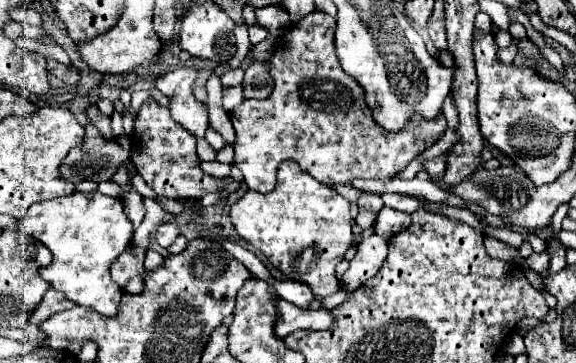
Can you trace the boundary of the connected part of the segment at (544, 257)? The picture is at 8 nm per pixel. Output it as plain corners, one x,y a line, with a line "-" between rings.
545,248
543,252
533,252
531,256
525,258
525,266
537,274
541,274
543,270
549,270
549,262
551,262
551,254
549,254
549,248

